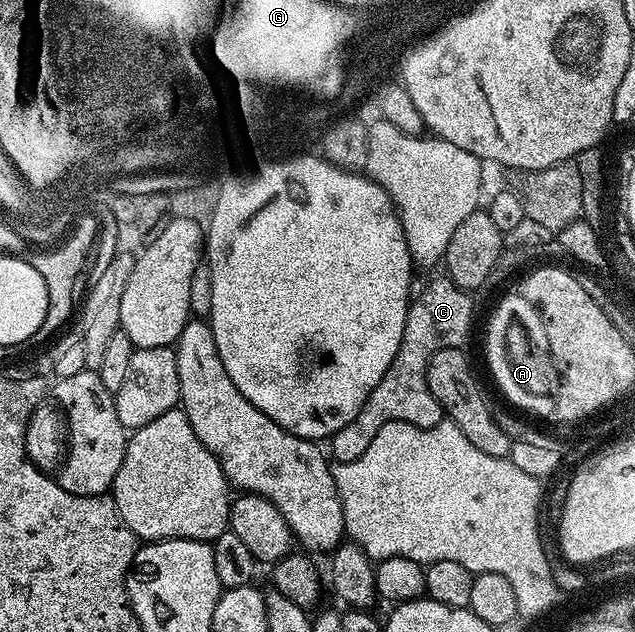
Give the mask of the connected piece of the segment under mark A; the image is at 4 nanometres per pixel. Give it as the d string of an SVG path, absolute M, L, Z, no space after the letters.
M521 293L504 297L495 308L486 328L486 360L497 386L510 403L538 416L552 416L555 413L558 384L547 342L545 320Z

